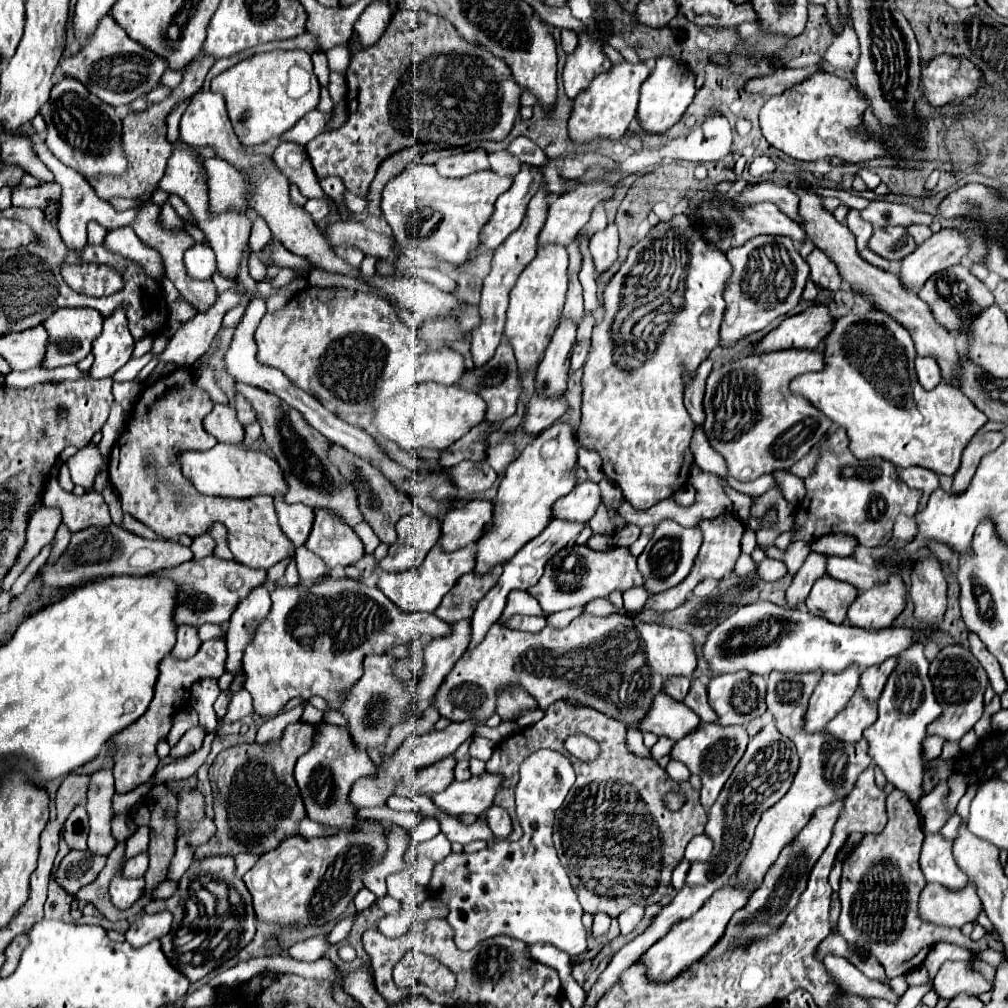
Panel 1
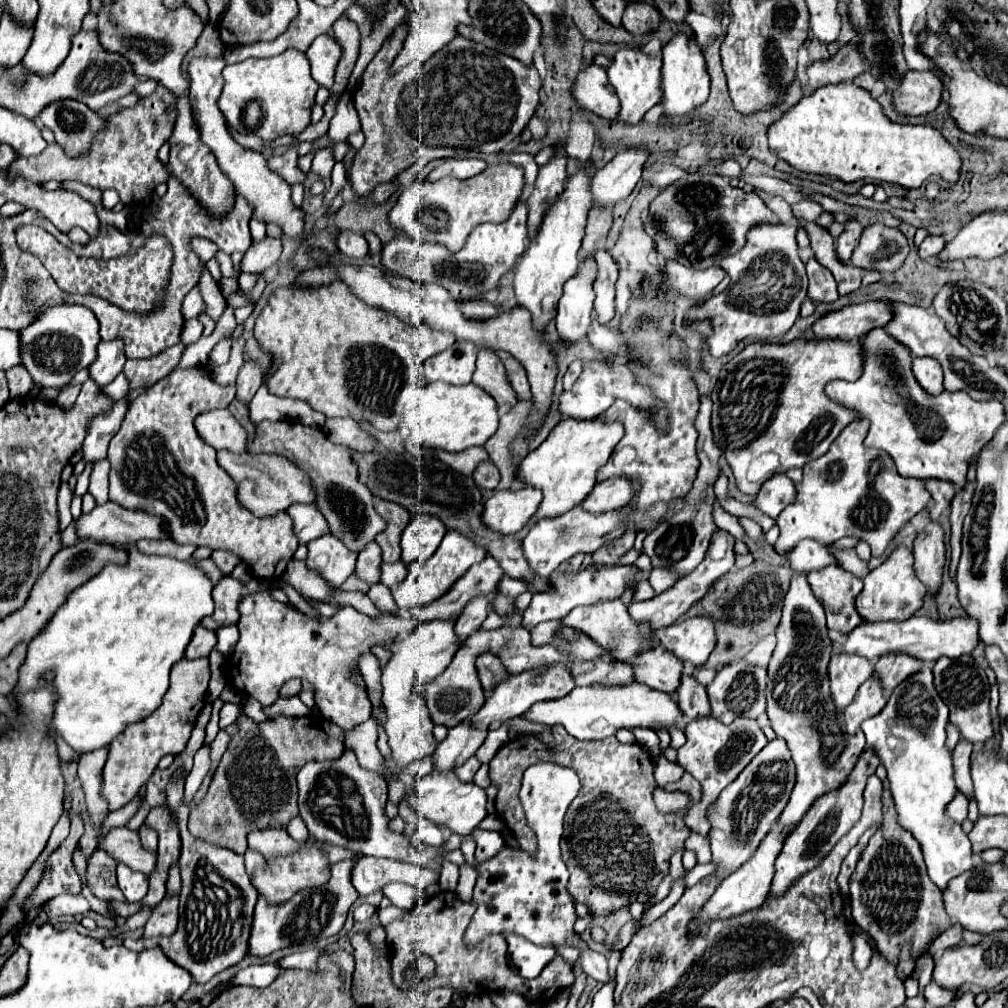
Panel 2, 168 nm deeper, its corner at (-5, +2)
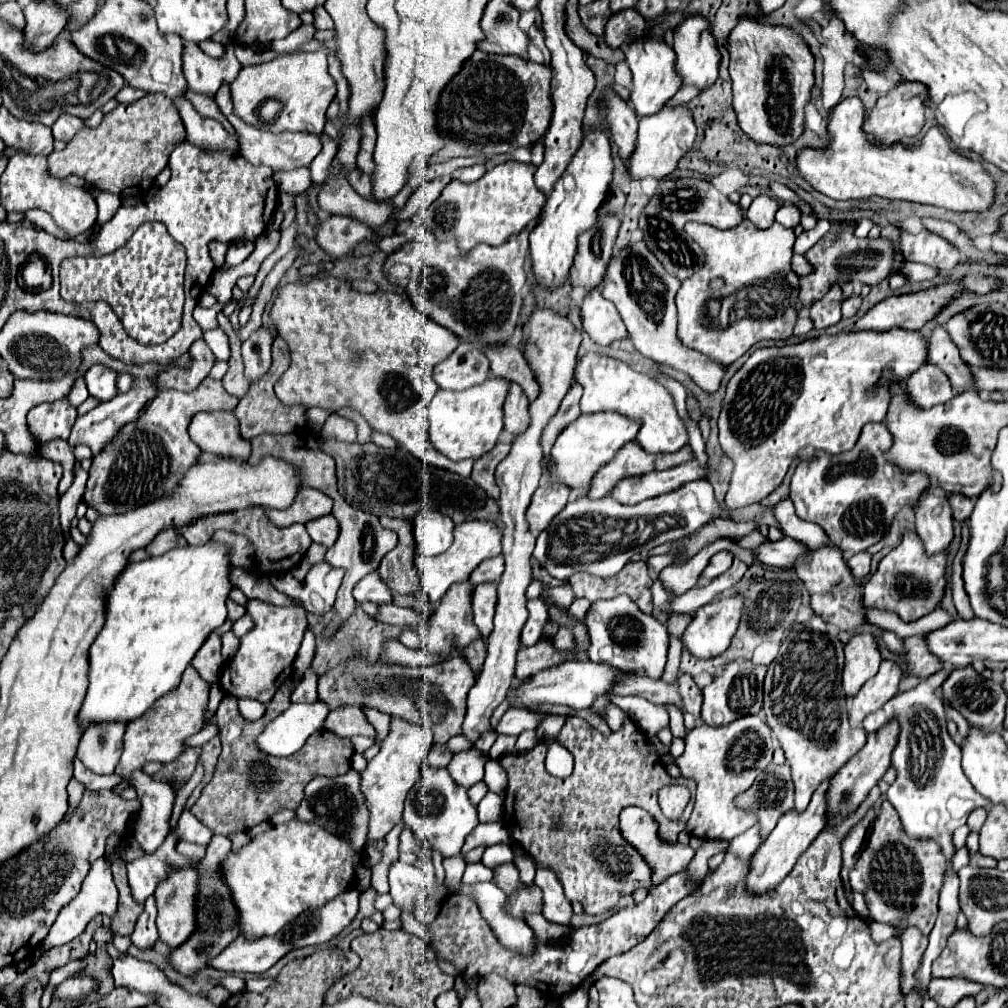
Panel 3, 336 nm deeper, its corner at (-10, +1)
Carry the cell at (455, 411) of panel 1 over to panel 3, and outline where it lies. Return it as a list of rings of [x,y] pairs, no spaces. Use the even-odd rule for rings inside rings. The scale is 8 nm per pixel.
[[[488,378],[486,382],[462,392],[438,390],[428,406],[430,442],[438,452],[450,460],[478,458],[490,452],[502,430],[502,404],[508,394],[508,382],[502,378]]]

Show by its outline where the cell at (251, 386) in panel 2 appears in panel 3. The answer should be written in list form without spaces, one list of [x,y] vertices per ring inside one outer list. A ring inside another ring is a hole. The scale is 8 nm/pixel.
[[[264,328],[254,332],[242,344],[244,374],[250,382],[258,382],[270,370],[270,346],[272,346],[272,336]]]

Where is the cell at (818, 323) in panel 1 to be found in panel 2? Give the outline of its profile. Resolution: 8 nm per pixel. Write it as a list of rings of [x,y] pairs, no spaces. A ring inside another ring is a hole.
[[[867,301],[847,305],[821,317],[813,325],[815,339],[863,339],[871,329],[885,327],[893,319],[889,301]]]

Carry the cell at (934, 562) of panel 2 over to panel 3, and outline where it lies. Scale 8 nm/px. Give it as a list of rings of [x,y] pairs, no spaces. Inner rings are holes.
[[[936,486],[928,488],[918,504],[916,534],[920,536],[928,556],[946,552],[952,542],[952,512],[946,494]]]

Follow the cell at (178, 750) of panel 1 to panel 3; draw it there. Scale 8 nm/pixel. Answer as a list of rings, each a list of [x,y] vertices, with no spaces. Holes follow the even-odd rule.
[[[150,896],[144,902],[144,912],[140,914],[134,932],[130,936],[130,940],[138,946],[138,948],[150,948],[156,940],[158,940],[158,932],[156,932],[156,900],[154,896]]]

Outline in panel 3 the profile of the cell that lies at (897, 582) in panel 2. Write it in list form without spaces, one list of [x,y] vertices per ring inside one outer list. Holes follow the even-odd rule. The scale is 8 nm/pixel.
[[[904,532],[902,542],[888,552],[872,578],[864,584],[864,606],[896,612],[904,622],[930,614],[942,600],[946,588],[946,552],[944,556],[926,556],[916,532]]]

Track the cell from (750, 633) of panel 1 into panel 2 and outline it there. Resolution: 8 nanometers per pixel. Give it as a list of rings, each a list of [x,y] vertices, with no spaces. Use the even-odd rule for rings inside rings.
[[[911,617],[907,621],[887,621],[887,623],[863,623],[847,635],[847,643],[839,649],[845,653],[859,653],[869,661],[885,653],[907,653],[923,663],[935,663],[939,657],[959,659],[961,655],[971,655],[979,643],[977,619],[957,617],[947,621],[933,621],[929,617]]]

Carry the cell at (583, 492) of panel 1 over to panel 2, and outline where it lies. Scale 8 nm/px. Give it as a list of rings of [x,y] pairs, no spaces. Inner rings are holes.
[[[611,477],[603,483],[597,483],[591,495],[581,503],[583,509],[593,511],[593,513],[605,513],[613,509],[621,509],[629,505],[637,491],[639,491],[639,481],[637,479],[625,479],[625,477]]]

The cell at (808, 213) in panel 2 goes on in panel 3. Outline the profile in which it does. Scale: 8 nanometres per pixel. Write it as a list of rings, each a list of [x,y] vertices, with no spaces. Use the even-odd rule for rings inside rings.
[[[782,204],[780,210],[776,212],[776,220],[778,220],[782,226],[796,228],[796,226],[800,224],[800,218],[802,218],[802,212],[800,212],[798,206],[794,206],[794,204]]]

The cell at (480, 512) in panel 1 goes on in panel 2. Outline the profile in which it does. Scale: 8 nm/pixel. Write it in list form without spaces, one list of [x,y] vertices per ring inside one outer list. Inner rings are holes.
[[[537,487],[497,491],[487,499],[483,523],[487,523],[493,531],[501,531],[503,535],[517,533],[533,521],[537,503],[541,503],[541,491]]]

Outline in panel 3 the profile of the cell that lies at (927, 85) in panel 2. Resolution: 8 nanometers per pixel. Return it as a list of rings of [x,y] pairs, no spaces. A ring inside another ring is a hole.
[[[902,82],[900,86],[892,88],[886,96],[882,96],[876,102],[874,112],[868,112],[866,116],[866,132],[874,136],[874,140],[882,144],[892,144],[900,142],[904,136],[914,136],[922,130],[924,126],[924,110],[926,110],[926,98],[928,98],[928,88],[922,82]]]

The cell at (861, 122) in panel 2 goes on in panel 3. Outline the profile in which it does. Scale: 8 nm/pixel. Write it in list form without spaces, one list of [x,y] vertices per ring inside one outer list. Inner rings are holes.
[[[850,96],[840,100],[830,114],[828,144],[822,148],[806,146],[796,154],[796,166],[814,190],[834,198],[870,198],[882,196],[890,200],[910,200],[940,206],[954,212],[980,212],[994,200],[994,182],[990,174],[970,158],[950,148],[938,128],[930,128],[918,146],[878,144],[864,130],[866,108],[860,98]]]

